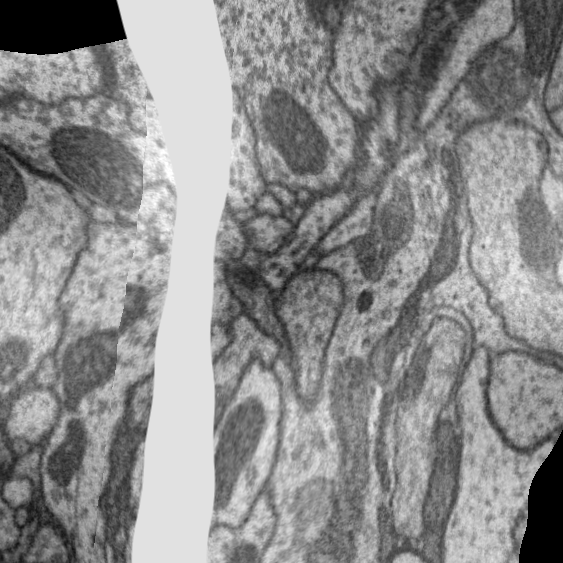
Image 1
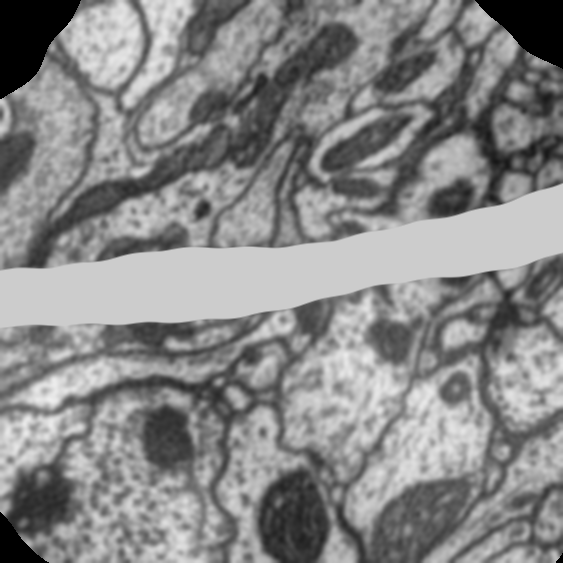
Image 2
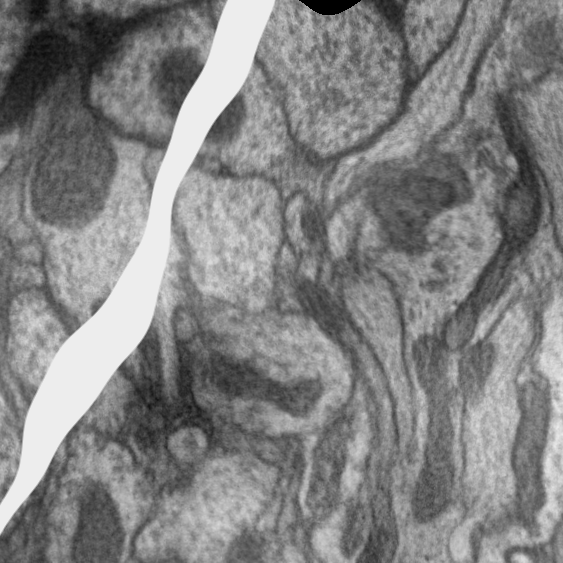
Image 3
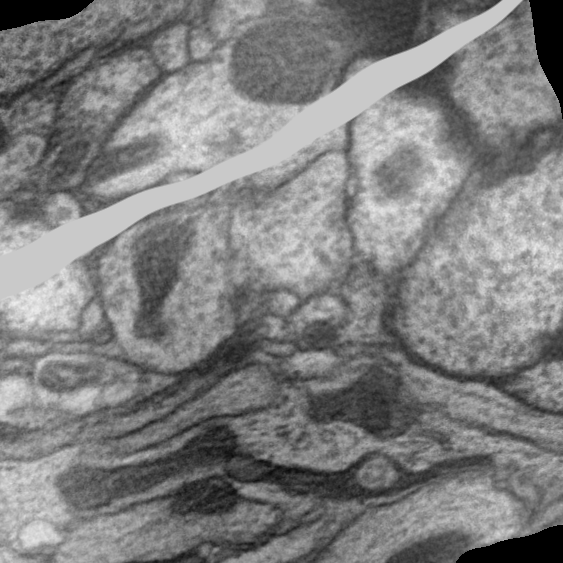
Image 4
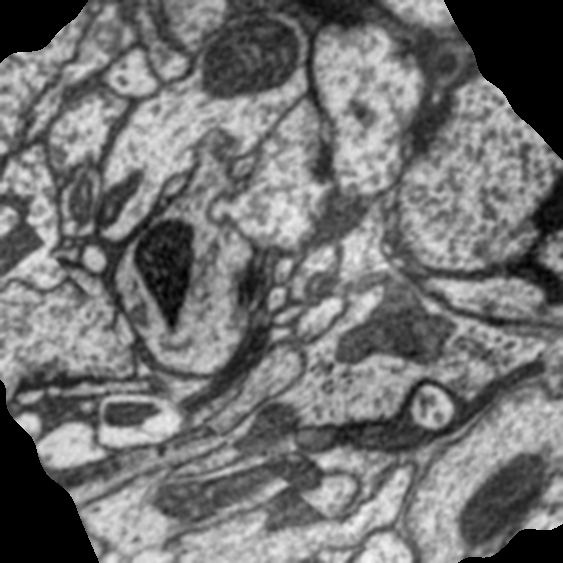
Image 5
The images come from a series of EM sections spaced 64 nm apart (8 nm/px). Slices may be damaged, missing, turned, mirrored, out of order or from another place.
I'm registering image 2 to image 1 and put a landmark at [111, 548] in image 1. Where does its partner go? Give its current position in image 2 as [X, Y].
[465, 83]

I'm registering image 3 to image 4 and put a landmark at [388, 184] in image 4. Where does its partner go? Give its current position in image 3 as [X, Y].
[223, 121]

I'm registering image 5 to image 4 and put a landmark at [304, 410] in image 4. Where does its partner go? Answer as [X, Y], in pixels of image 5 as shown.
[340, 358]

